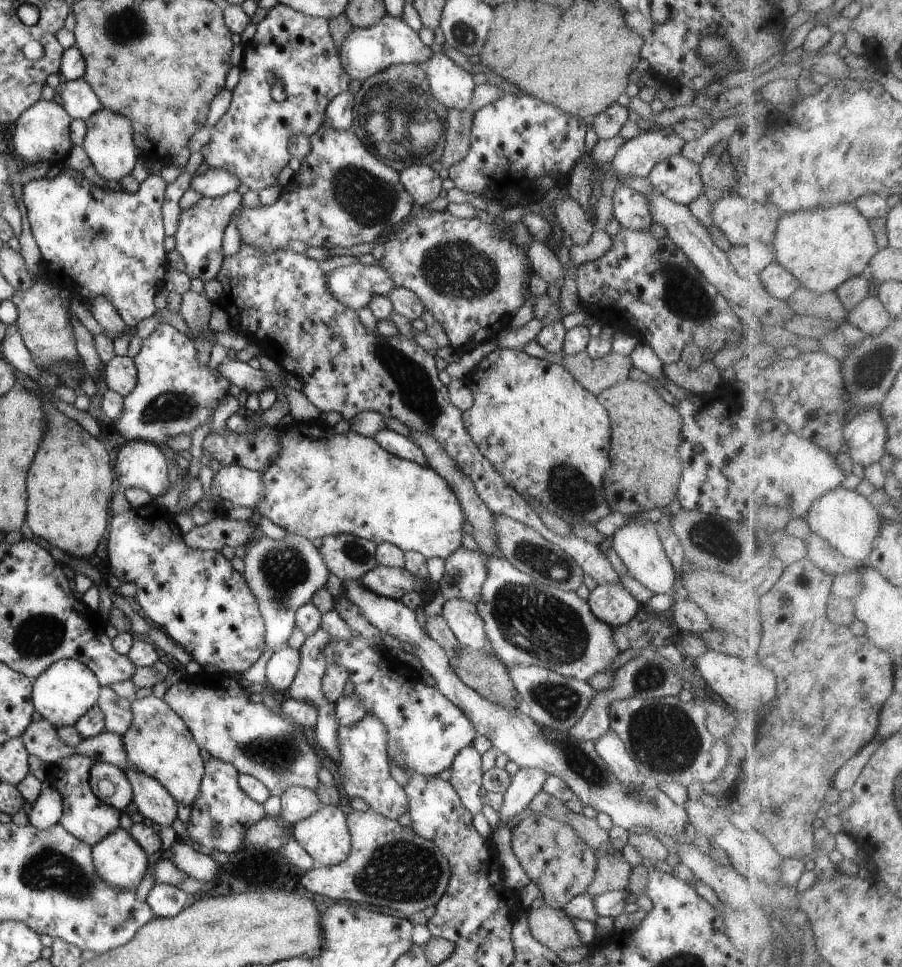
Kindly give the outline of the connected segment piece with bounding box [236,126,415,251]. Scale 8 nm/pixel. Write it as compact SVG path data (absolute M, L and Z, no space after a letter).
M321 126L309 139L310 150L302 158L299 172L294 172L289 183L283 186L278 200L270 206L243 206L236 224L242 241L265 251L286 249L290 240L302 240L309 246L320 248L348 248L386 236L412 212L415 202L400 182L399 172L386 166L382 158L352 134L350 129Z

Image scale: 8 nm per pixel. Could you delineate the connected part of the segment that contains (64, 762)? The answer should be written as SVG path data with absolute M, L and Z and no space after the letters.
M78 753L65 756L47 767L47 780L58 790L63 800L63 813L59 823L70 834L90 846L120 827L119 820L122 814L117 808L102 802L91 789L89 774L91 767L96 763L98 762L94 757Z

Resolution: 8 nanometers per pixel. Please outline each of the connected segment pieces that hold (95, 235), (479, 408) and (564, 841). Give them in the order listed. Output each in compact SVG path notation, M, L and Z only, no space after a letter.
M70 167L64 168L54 178L30 180L24 185L22 202L26 206L26 218L41 252L40 260L44 260L48 270L54 272L58 278L57 285L86 303L96 297L106 298L116 307L128 328L155 314L155 296L162 292L163 276L169 267L167 250L163 245L166 236L162 216L168 185L160 175L150 175L140 183L137 192L129 193L124 189L116 191L90 183L82 171Z
M497 348L487 356L484 356L462 382L473 392L473 405L461 414L466 432L472 437L474 444L479 448L482 456L485 456L492 466L501 474L501 477L520 496L527 501L533 499L549 513L563 518L569 525L594 525L600 518L611 513L610 505L606 500L603 484L606 472L610 470L610 448L611 448L611 420L605 407L601 405L597 396L588 392L573 376L562 366L562 363L552 363L545 359L531 357L521 349Z
M532 813L511 830L511 847L528 878L542 891L544 902L563 909L575 896L587 892L596 876L597 854L568 824Z

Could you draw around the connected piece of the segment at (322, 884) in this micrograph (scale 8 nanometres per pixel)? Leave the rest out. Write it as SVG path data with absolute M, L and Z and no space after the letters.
M370 808L366 811L347 810L347 823L353 840L348 858L334 866L314 866L304 872L302 886L308 892L321 894L329 899L358 902L359 906L384 909L406 917L413 912L435 906L438 899L446 892L451 870L444 853L433 842L416 834L411 826L402 826L396 819L386 818Z

